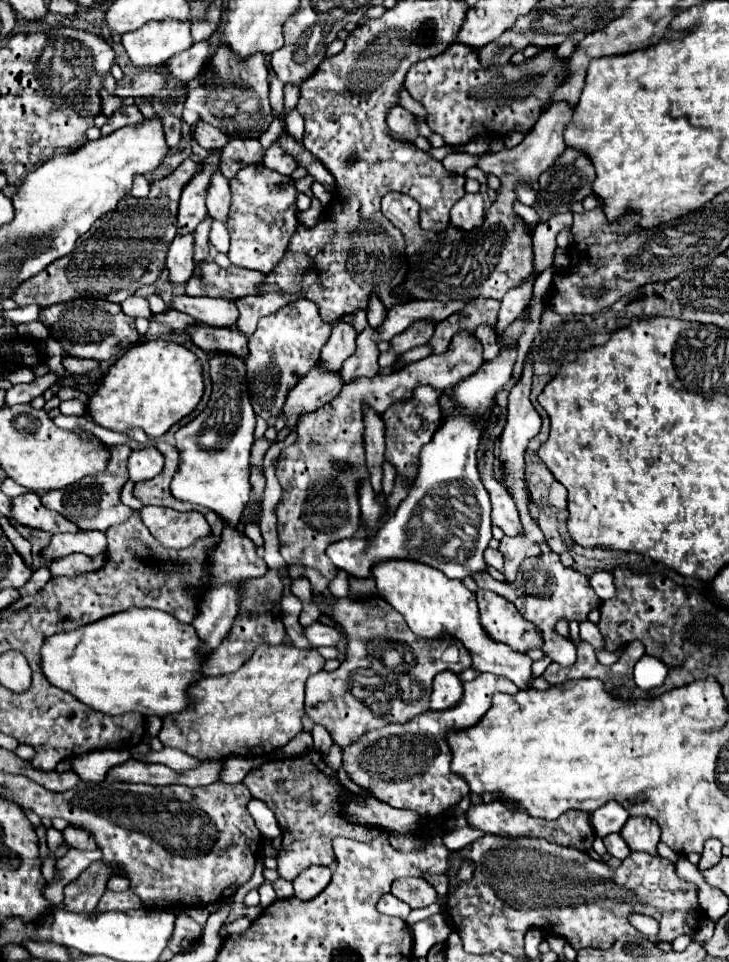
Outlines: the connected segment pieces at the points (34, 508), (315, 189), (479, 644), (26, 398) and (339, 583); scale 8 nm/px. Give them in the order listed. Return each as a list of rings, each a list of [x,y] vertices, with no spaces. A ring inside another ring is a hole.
[[[25,492],[17,498],[11,498],[11,512],[13,518],[29,528],[41,528],[45,532],[57,534],[57,532],[77,532],[79,528],[63,518],[59,512],[53,512],[41,504],[39,494]]]
[[[317,181],[313,183],[313,186],[311,186],[311,190],[314,193],[314,196],[320,200],[324,207],[326,207],[327,204],[329,204],[333,198],[333,195],[328,192],[322,184],[318,183]]]
[[[383,560],[373,566],[373,576],[377,582],[379,594],[393,604],[393,608],[403,614],[409,628],[423,638],[435,638],[441,632],[449,632],[455,638],[459,638],[465,648],[473,656],[473,668],[479,672],[491,672],[509,678],[513,684],[517,684],[521,690],[531,688],[533,672],[531,664],[533,660],[527,654],[519,654],[503,644],[495,644],[493,640],[487,640],[487,634],[483,632],[479,624],[479,610],[477,600],[471,590],[465,588],[461,580],[451,580],[443,576],[437,568],[431,568],[417,560]]]
[[[49,372],[49,374],[45,374],[45,376],[35,378],[35,380],[29,382],[29,384],[17,384],[17,386],[11,386],[11,388],[7,390],[5,404],[7,404],[7,406],[13,406],[13,404],[29,404],[33,398],[41,396],[47,388],[53,388],[57,382],[61,384],[63,380],[57,378],[57,374]]]
[[[339,570],[337,572],[337,578],[331,580],[329,584],[329,590],[337,596],[337,598],[347,598],[349,596],[349,582],[351,582],[351,574],[347,574],[345,570]]]

